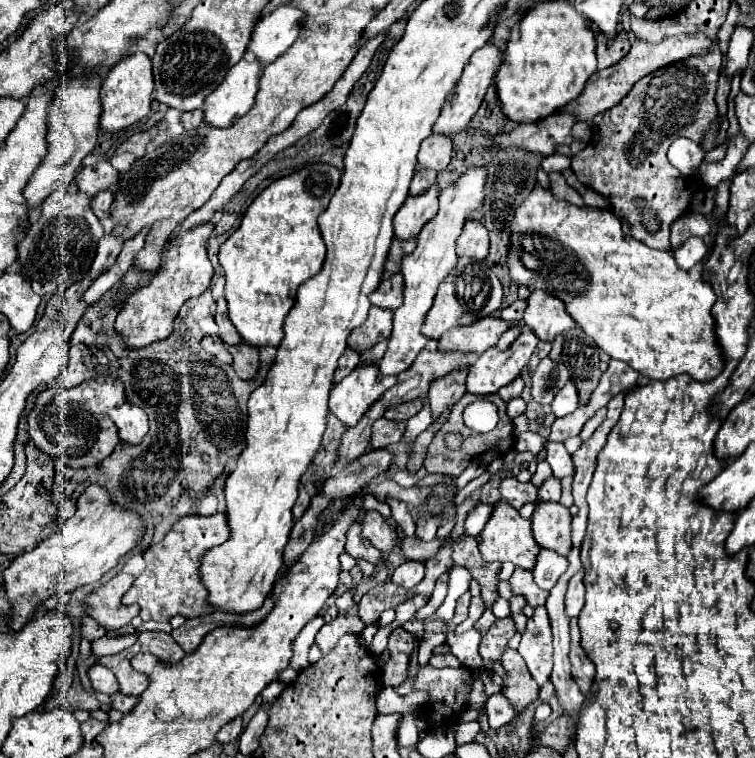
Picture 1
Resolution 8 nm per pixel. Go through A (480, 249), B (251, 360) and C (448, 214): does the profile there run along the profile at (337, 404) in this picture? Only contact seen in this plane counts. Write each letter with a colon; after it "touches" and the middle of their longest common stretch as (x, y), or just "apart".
A: apart
B: apart
C: touches (384, 376)

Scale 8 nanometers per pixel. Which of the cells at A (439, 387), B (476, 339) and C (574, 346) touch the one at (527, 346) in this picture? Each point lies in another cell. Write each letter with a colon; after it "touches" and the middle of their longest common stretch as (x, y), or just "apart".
A: touches (465, 381)
B: touches (485, 350)
C: apart

